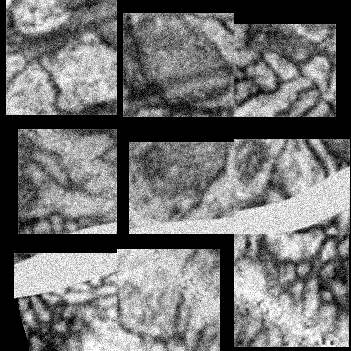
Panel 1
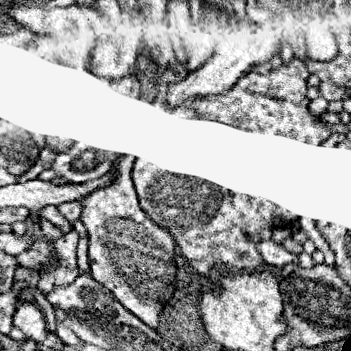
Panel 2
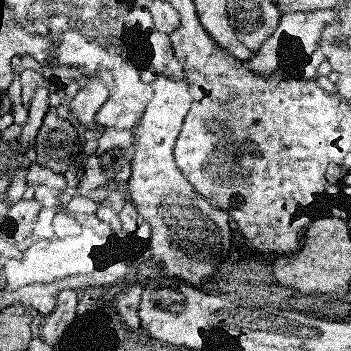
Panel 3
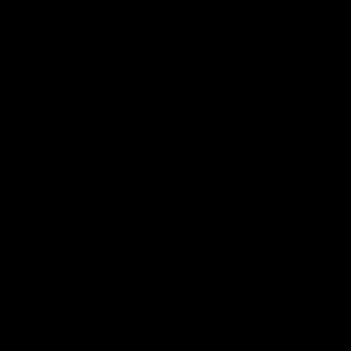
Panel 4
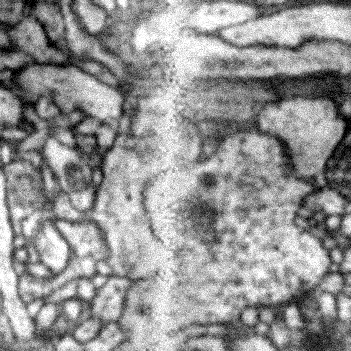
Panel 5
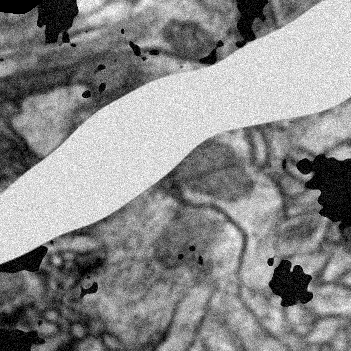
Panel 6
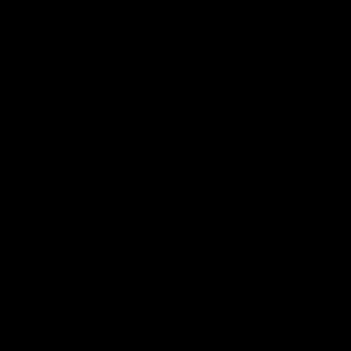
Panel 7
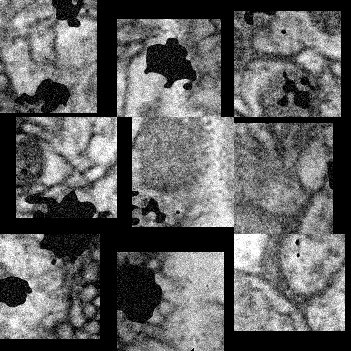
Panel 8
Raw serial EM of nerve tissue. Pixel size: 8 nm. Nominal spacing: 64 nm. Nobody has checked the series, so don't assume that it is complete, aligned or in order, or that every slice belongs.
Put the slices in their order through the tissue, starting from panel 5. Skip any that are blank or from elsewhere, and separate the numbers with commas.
5, 3, 6, 2, 1, 8

